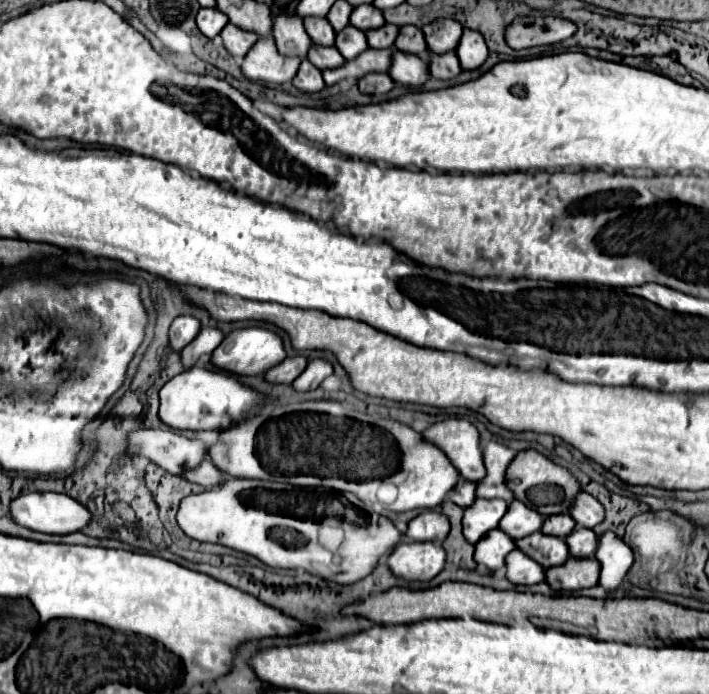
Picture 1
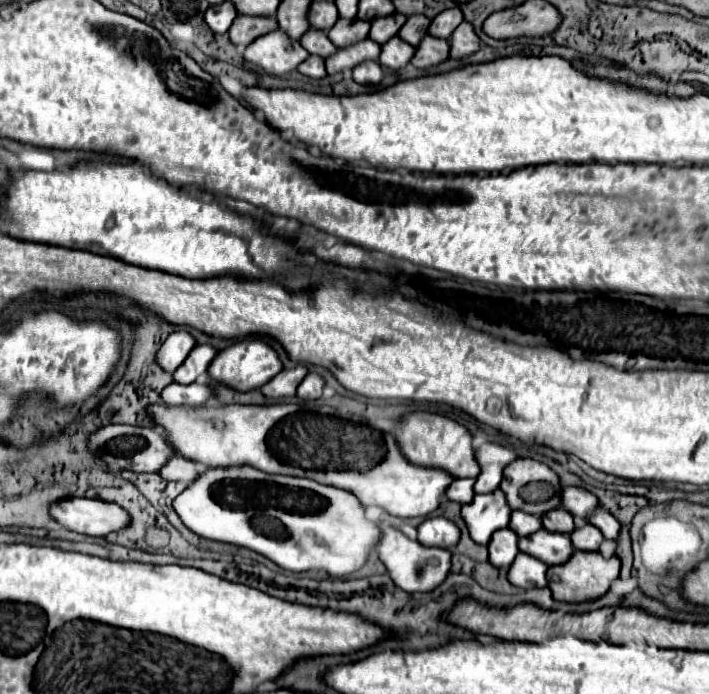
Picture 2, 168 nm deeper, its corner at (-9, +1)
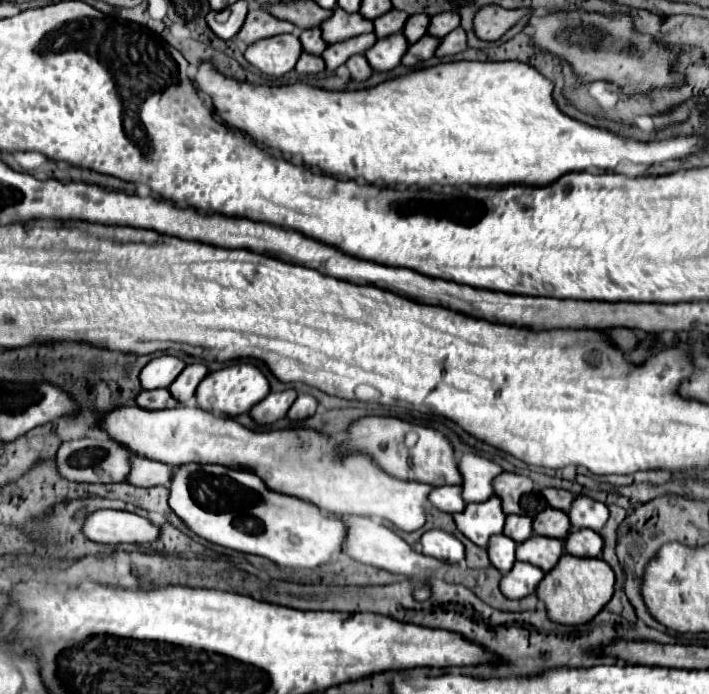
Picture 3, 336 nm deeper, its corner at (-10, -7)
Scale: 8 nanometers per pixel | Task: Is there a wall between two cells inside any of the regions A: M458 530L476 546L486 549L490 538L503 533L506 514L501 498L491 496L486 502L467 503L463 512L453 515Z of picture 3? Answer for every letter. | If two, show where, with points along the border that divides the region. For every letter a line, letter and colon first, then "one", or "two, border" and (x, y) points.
A: one

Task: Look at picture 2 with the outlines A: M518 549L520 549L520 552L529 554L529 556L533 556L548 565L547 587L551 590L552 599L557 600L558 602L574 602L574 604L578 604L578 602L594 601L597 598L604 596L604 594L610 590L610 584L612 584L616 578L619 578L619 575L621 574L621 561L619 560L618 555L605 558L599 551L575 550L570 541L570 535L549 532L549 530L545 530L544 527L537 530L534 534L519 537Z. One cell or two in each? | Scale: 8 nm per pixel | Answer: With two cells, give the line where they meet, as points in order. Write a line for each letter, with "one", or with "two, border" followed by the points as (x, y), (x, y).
A: two, border (575, 550), (562, 563), (548, 567)

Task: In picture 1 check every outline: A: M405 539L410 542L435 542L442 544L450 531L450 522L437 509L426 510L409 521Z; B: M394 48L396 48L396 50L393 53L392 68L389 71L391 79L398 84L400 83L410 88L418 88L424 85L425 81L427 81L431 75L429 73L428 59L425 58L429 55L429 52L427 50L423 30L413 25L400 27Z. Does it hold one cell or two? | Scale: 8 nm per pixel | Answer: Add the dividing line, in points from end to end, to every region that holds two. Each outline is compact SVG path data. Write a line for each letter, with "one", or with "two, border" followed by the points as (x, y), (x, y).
A: one
B: two, border (396, 50), (410, 53), (424, 57)

